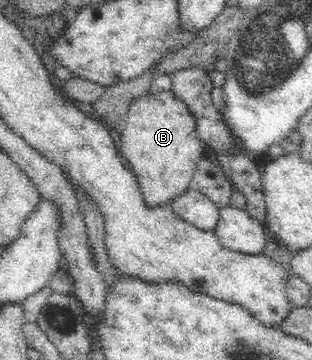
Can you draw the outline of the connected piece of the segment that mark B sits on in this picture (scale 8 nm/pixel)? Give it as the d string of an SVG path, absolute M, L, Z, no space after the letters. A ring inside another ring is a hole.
M173 89L151 90L129 105L119 126L120 155L129 161L150 205L170 203L175 195L192 186L195 165L206 156L196 130L196 121L188 102L175 95Z

